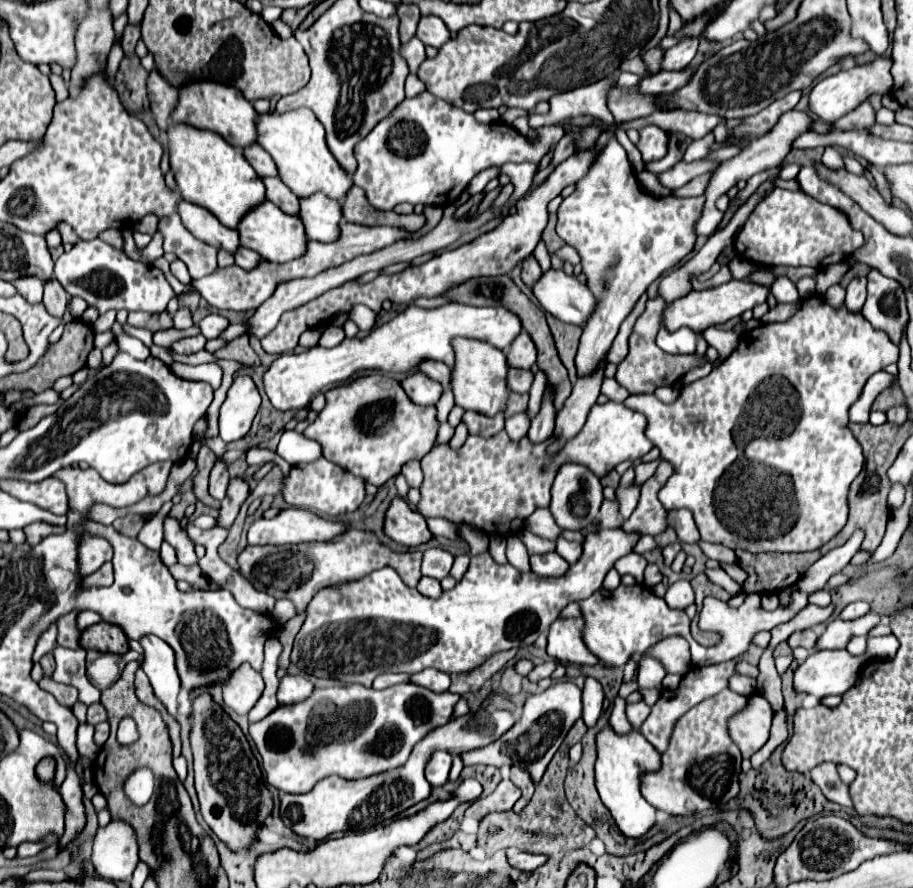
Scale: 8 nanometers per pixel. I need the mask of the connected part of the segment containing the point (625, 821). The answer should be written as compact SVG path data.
M605 726L597 734L597 764L595 764L597 790L603 804L615 818L619 830L629 838L641 838L657 824L657 810L641 794L641 776L659 770L661 770L659 752L639 732L617 736L611 730L611 726Z

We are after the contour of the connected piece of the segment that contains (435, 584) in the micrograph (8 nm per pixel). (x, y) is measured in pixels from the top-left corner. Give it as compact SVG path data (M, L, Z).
M421 578L417 584L417 590L429 598L439 598L443 594L443 588L441 588L439 580L435 580L435 578Z

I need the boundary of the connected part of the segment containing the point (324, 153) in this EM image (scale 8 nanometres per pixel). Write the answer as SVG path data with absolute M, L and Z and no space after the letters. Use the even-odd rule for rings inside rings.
M309 108L293 110L289 114L263 114L259 126L259 146L263 146L275 160L281 180L299 196L309 198L315 192L323 192L333 200L345 200L347 192L355 186L351 174L335 160L325 142L325 130L321 122L309 112Z

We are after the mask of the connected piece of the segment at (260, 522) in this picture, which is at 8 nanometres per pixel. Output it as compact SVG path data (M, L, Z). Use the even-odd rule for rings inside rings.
M301 508L281 510L275 518L257 518L247 532L247 542L251 546L265 544L301 544L313 540L331 540L333 536L345 532L347 526L319 518L313 512Z

